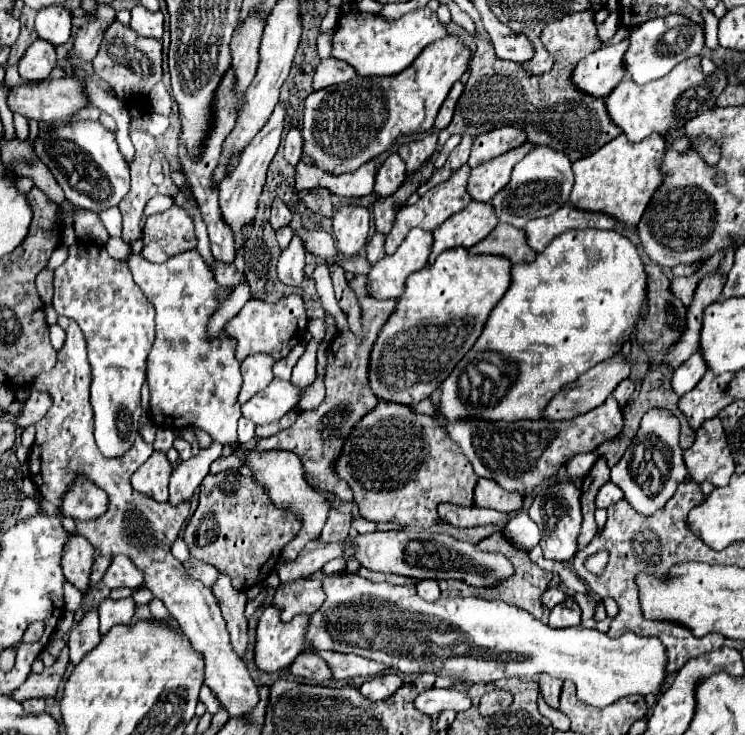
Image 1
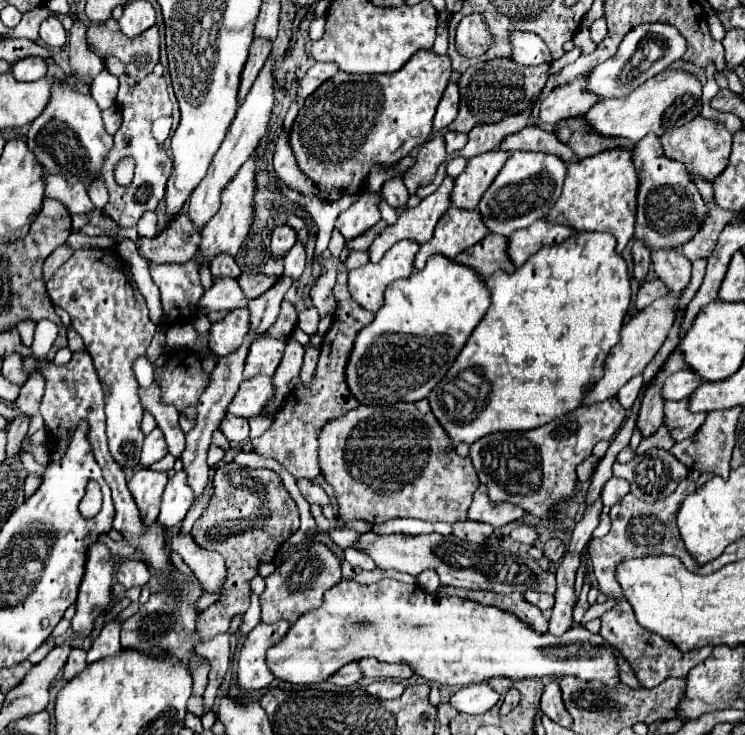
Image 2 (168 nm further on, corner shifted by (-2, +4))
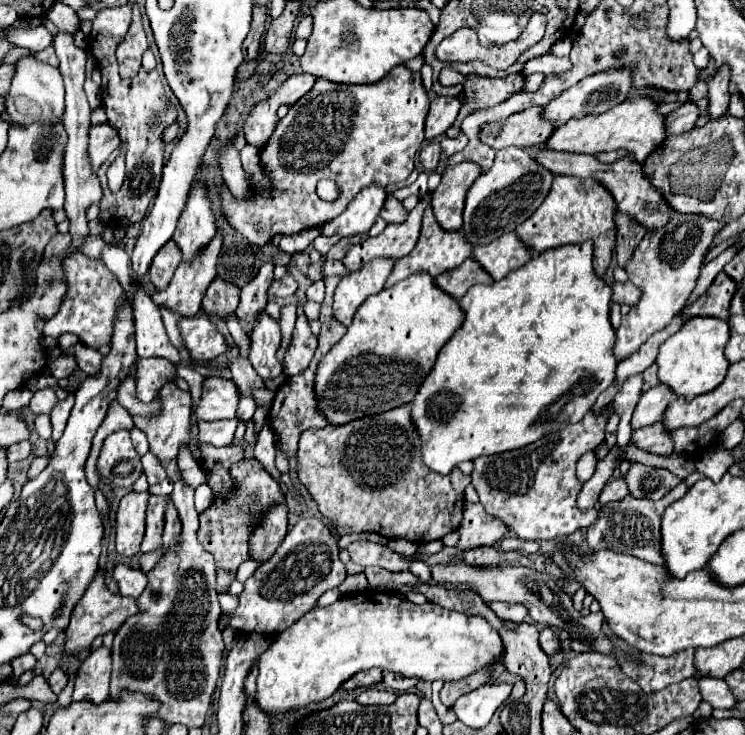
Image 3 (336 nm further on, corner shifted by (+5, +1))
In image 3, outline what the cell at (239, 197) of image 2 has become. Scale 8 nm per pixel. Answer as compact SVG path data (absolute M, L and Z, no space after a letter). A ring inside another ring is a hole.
M216 235L202 257L192 261L192 265L180 265L164 291L152 295L152 301L164 309L180 313L182 317L194 317L200 311L202 297L208 285L216 277L216 261L222 249L222 239Z

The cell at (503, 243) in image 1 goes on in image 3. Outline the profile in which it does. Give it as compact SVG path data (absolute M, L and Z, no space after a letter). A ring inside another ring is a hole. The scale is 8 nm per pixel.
M470 257L464 261L464 265L460 265L460 269L442 273L440 277L434 279L434 283L448 293L454 299L462 299L464 293L476 285L476 283L492 283L492 277L488 277L488 273L484 273L480 269L480 265L476 265L476 261L472 261Z

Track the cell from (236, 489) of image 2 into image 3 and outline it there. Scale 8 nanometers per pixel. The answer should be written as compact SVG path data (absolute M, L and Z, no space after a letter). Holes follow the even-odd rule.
M256 459L238 461L232 467L232 479L236 481L236 487L232 489L232 493L228 497L214 499L212 507L200 513L200 529L198 529L198 541L216 559L216 567L218 567L216 589L220 593L226 593L228 585L236 577L238 565L250 557L248 537L254 529L254 523L264 515L268 507L272 507L274 503L284 503L284 493L280 491L280 485L264 471L264 467Z

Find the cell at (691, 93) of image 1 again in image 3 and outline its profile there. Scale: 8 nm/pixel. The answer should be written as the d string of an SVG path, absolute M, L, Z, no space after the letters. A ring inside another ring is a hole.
M634 95L624 103L616 105L608 113L582 117L580 121L570 121L568 125L560 125L546 141L546 149L552 151L566 151L566 153L590 153L596 155L600 151L616 151L626 149L634 155L638 163L644 159L664 141L664 115L656 113L656 103L648 97Z

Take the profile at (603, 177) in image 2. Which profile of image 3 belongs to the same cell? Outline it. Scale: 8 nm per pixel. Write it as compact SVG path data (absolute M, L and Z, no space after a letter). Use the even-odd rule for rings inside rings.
M554 177L548 197L542 201L540 209L532 213L522 225L516 227L516 235L524 241L524 245L536 253L546 251L550 247L560 247L568 243L584 243L588 239L594 241L594 273L598 277L610 265L610 257L616 243L616 227L612 223L612 213L616 213L616 203L612 195L592 179L578 181L578 177Z

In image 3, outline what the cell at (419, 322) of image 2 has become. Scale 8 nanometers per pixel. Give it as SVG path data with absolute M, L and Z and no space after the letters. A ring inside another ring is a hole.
M416 273L368 297L344 337L322 357L314 377L314 395L318 411L330 425L346 425L412 401L438 351L464 317L458 301L444 297L432 281L424 273Z

